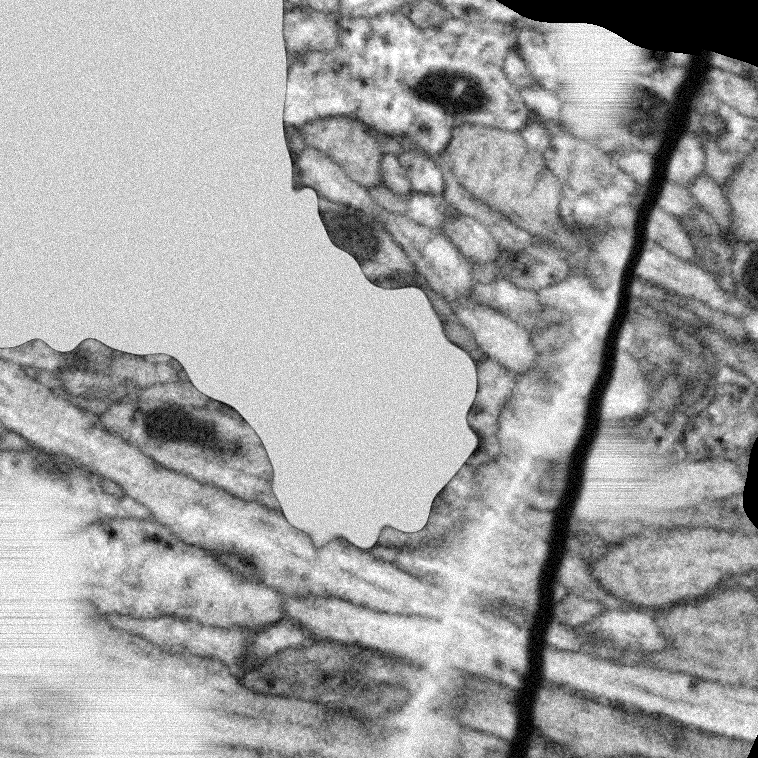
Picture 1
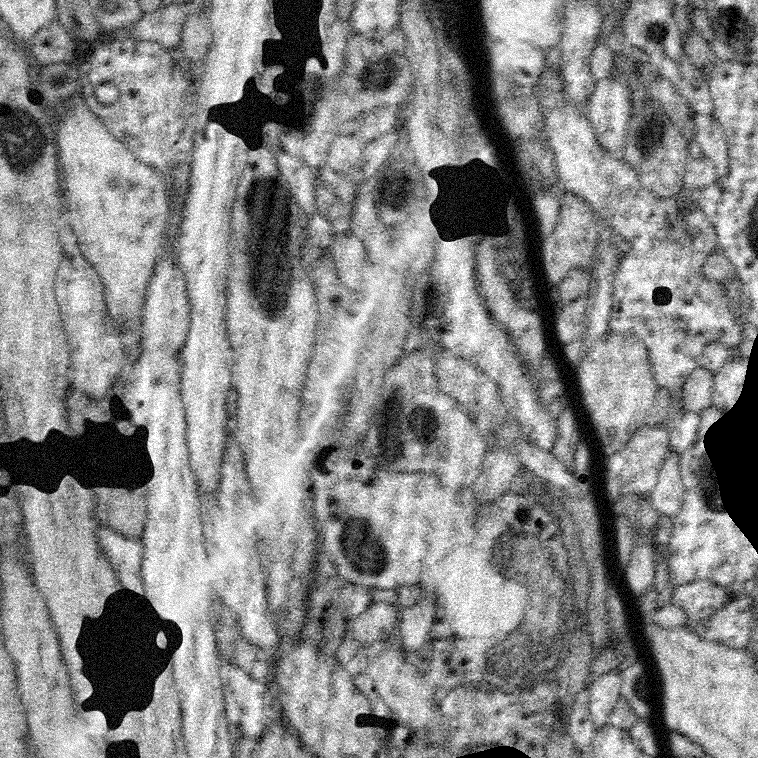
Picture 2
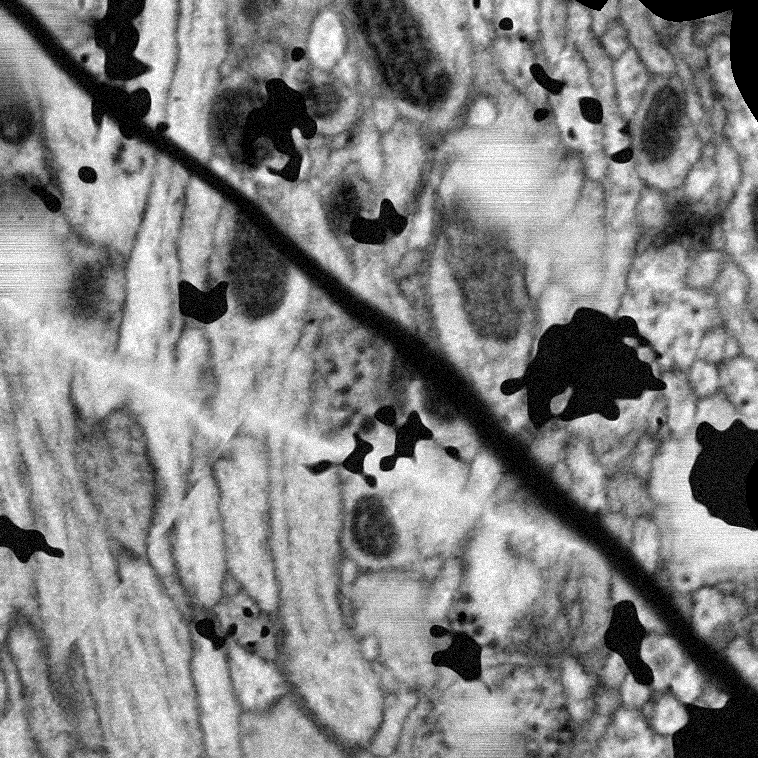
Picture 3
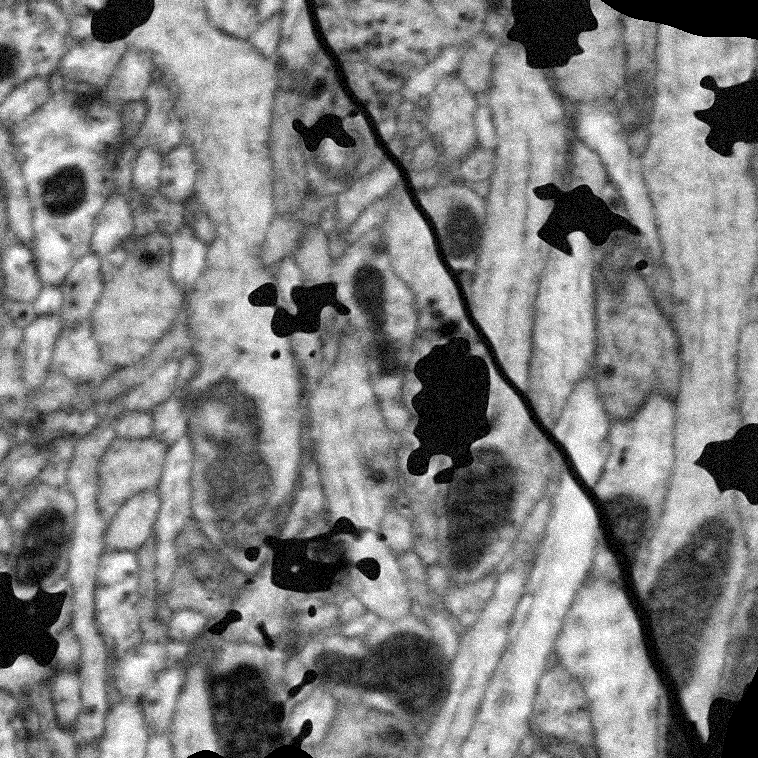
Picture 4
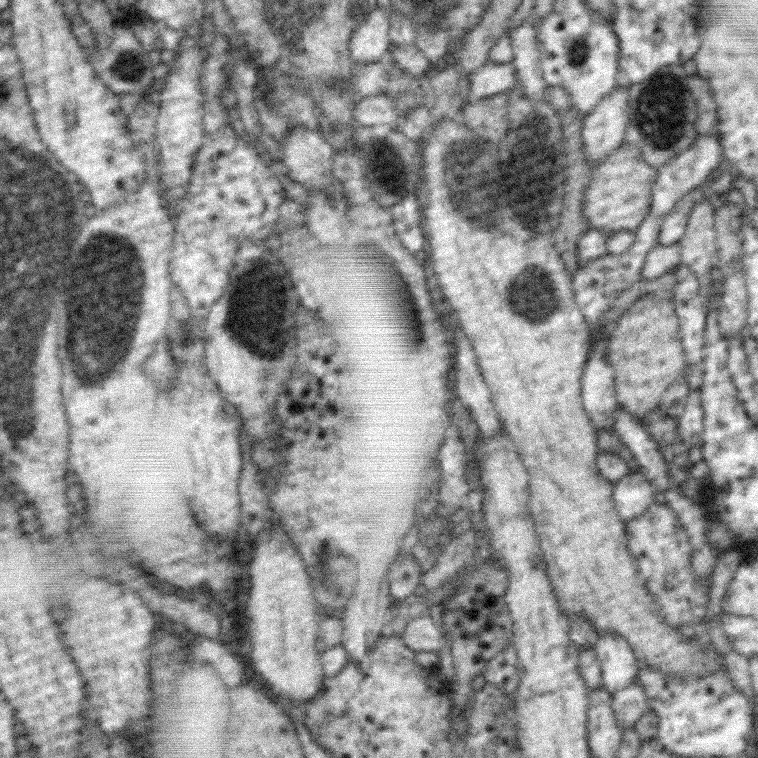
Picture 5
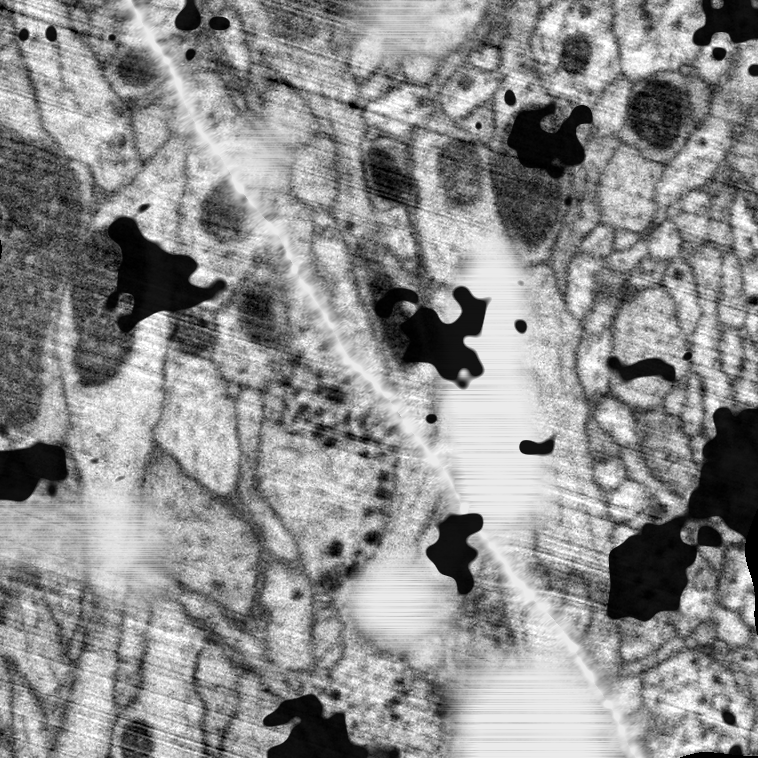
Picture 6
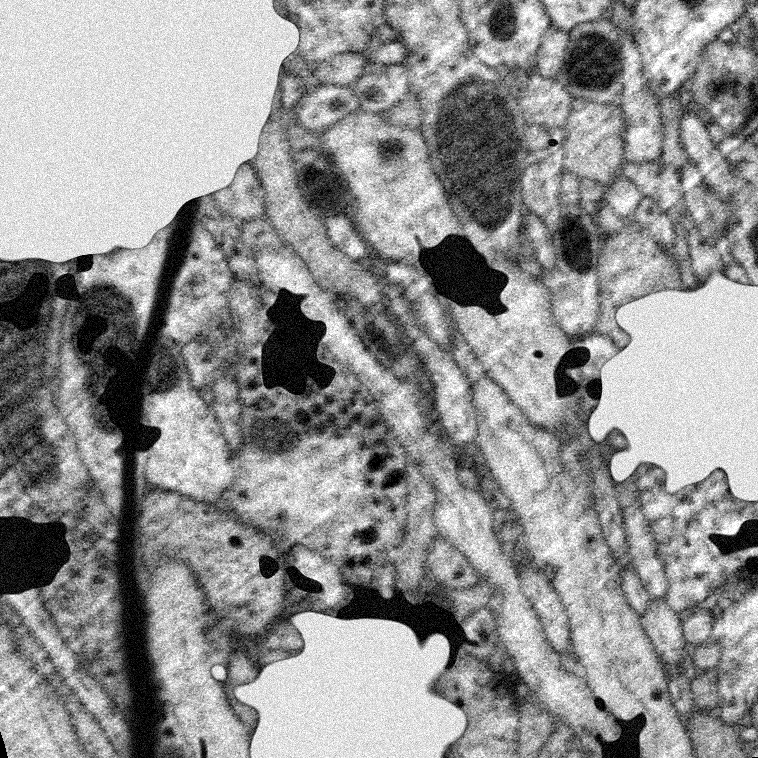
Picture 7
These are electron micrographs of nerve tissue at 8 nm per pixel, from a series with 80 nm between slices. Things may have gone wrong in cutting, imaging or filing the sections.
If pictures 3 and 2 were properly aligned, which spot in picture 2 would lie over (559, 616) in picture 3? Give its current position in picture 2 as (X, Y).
(544, 636)

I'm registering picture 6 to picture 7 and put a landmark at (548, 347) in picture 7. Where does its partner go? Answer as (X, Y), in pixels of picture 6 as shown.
(556, 380)

